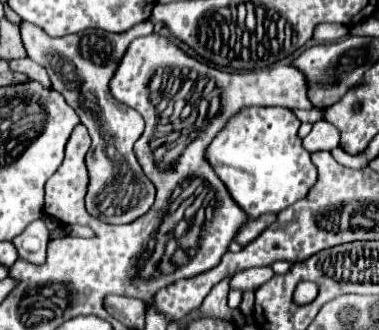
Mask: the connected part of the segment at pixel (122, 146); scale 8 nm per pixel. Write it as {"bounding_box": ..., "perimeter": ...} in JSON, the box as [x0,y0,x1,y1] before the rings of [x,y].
{"bounding_box":[21,21,155,223],"perimeter":[[[21,21],[21,39],[27,55],[47,69],[51,77],[51,87],[57,89],[77,111],[81,123],[87,127],[93,139],[89,157],[85,159],[89,173],[85,207],[87,213],[91,213],[91,217],[103,223],[131,223],[137,217],[145,215],[155,201],[155,187],[139,167],[133,153],[133,145],[141,137],[145,127],[143,117],[129,105],[115,101],[115,97],[109,91],[109,77],[115,73],[115,67],[119,65],[129,43],[141,35],[149,35],[151,31],[151,23],[139,23],[125,33],[87,29],[75,35],[49,37],[37,25]]]}

